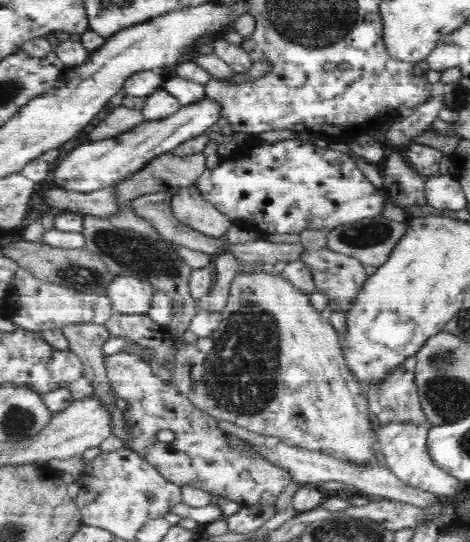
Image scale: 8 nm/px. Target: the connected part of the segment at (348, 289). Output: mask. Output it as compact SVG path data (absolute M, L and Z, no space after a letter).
M305 229L299 235L300 242L306 250L300 260L308 264L308 268L312 270L312 277L316 283L315 289L319 290L328 299L327 307L320 312L322 316L329 318L330 313L334 310L350 310L354 296L358 294L368 278L365 266L358 262L356 258L350 258L350 256L338 254L338 252L330 252L326 248L327 232L325 231Z

